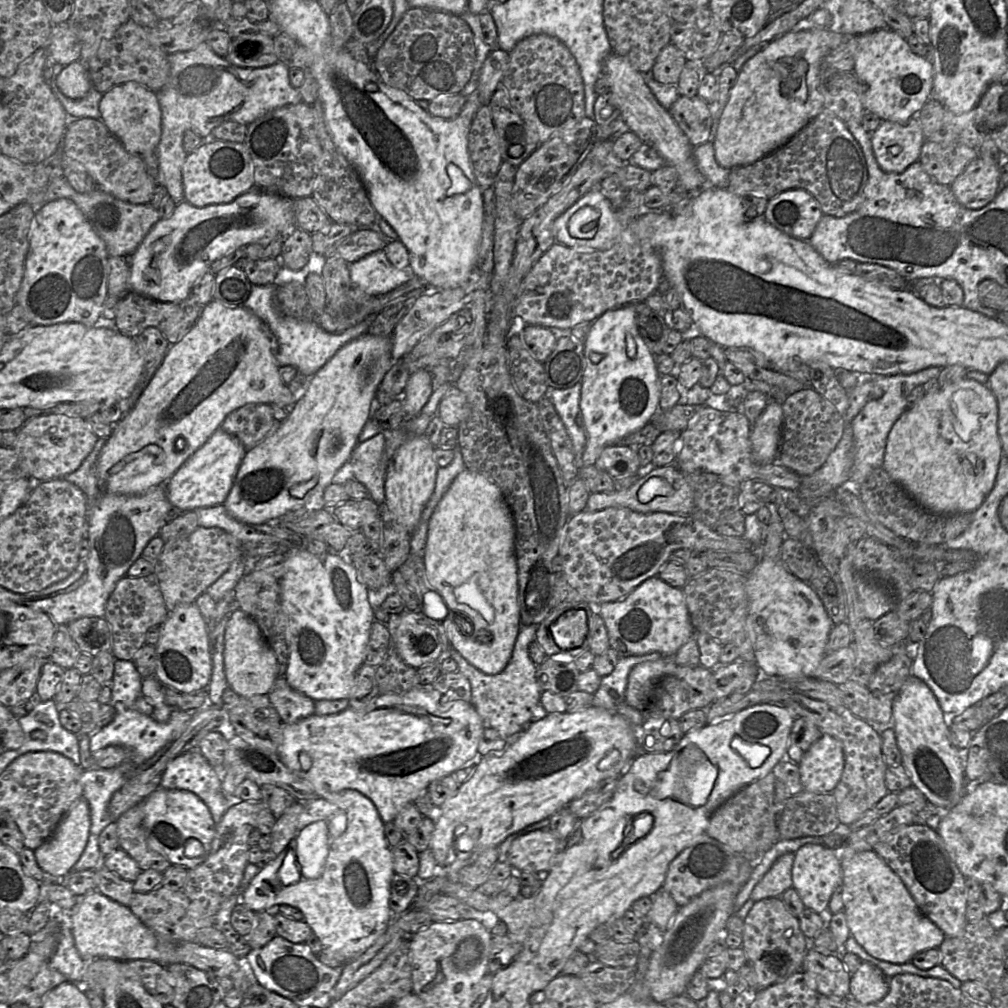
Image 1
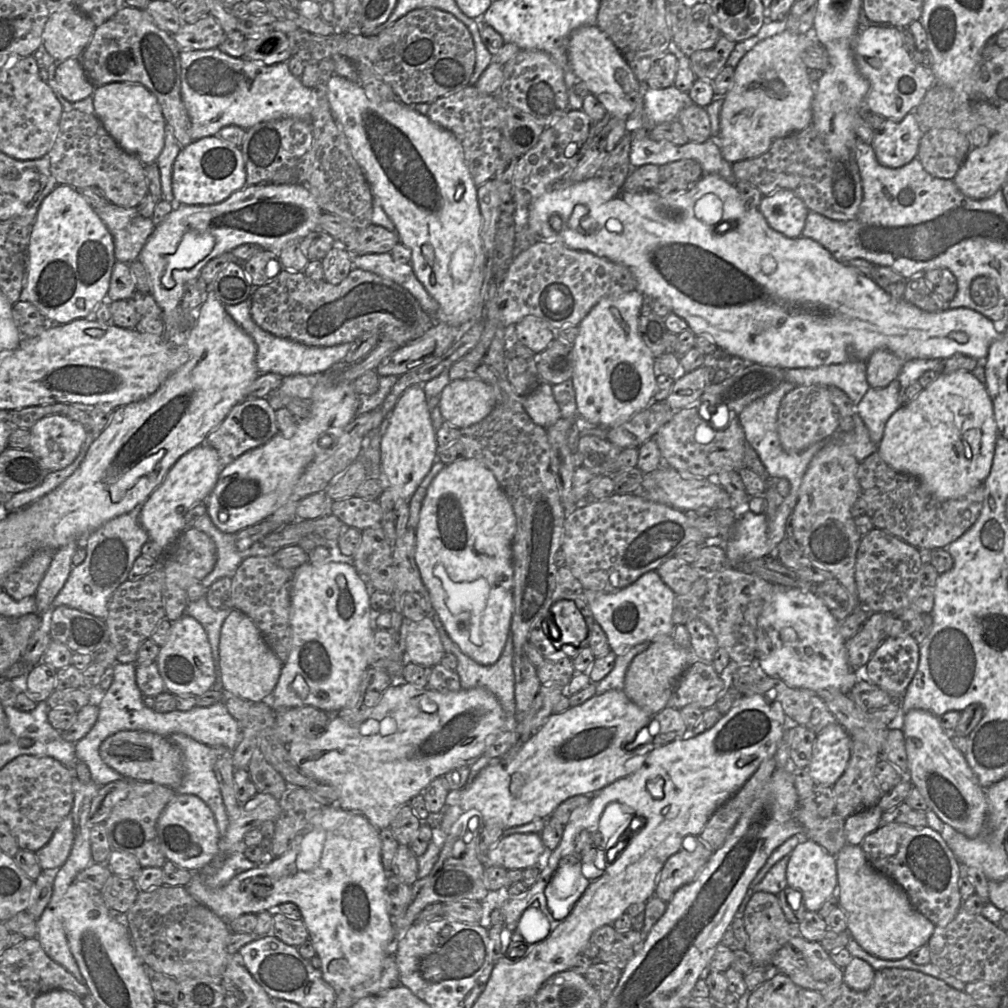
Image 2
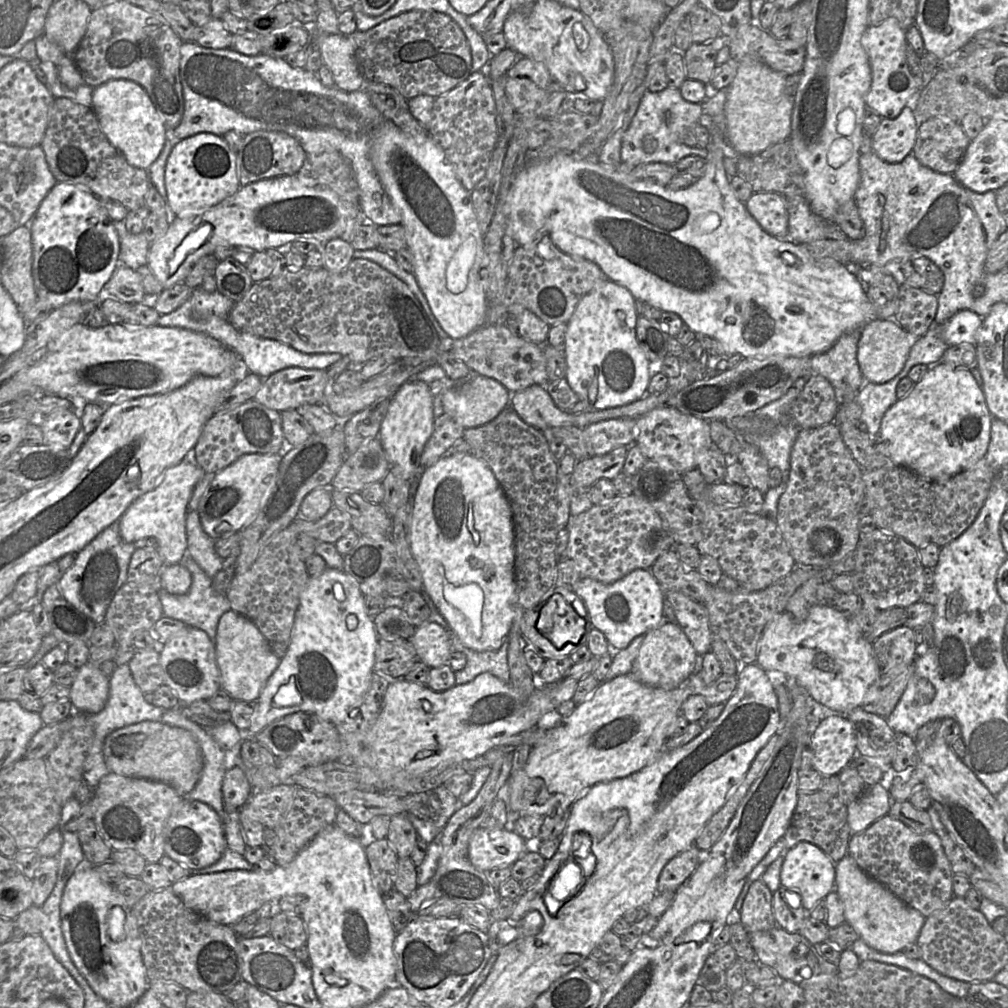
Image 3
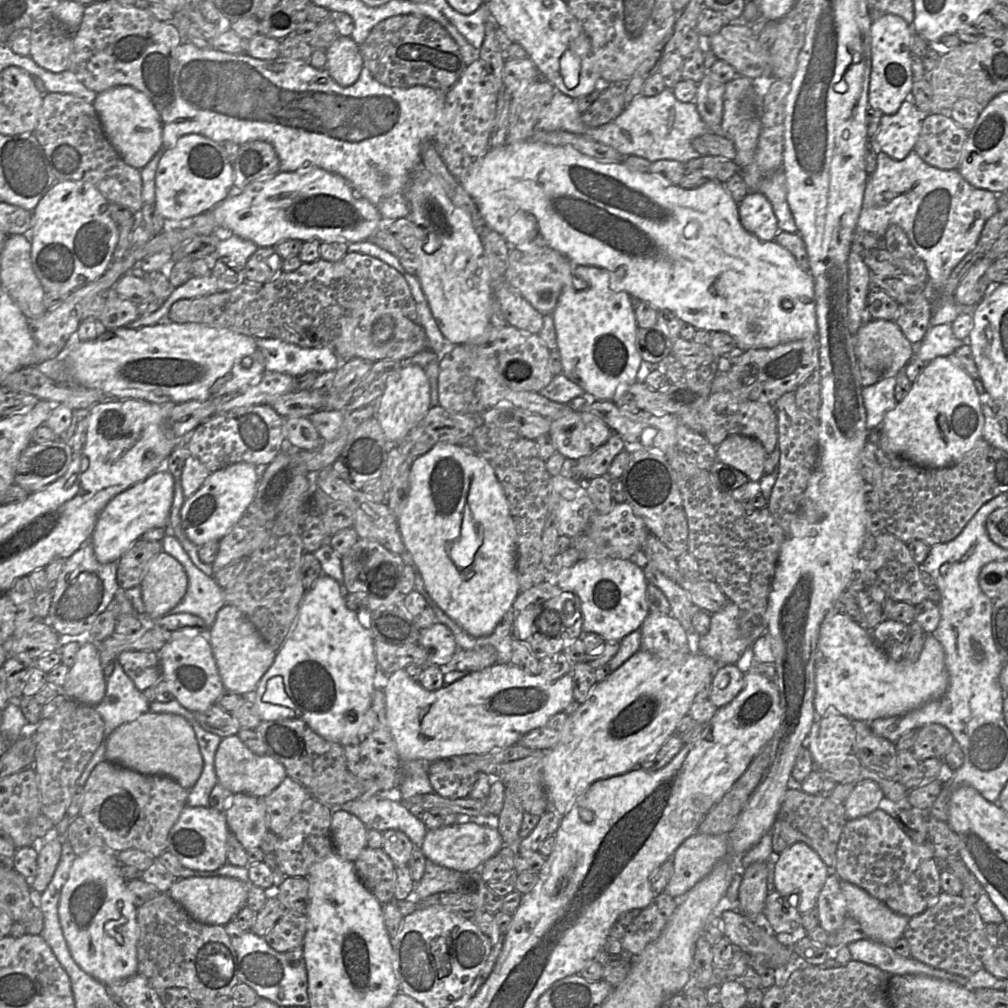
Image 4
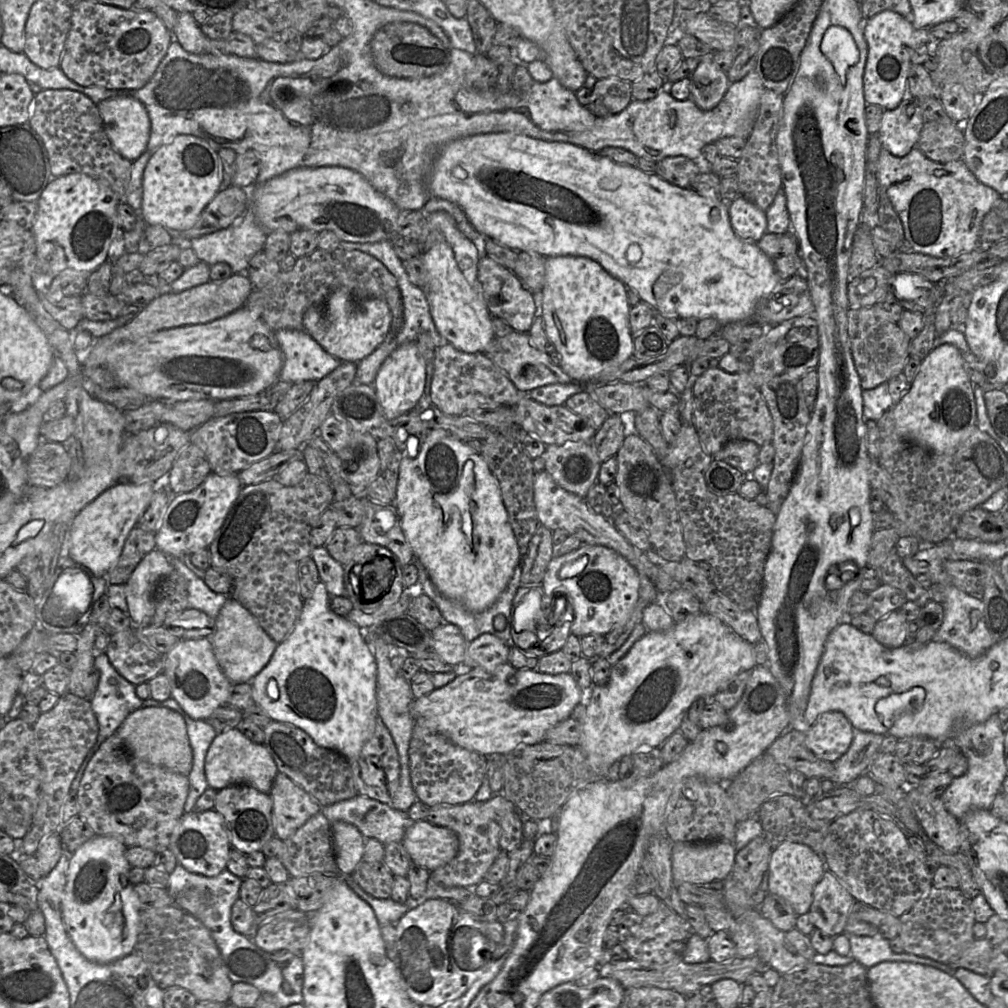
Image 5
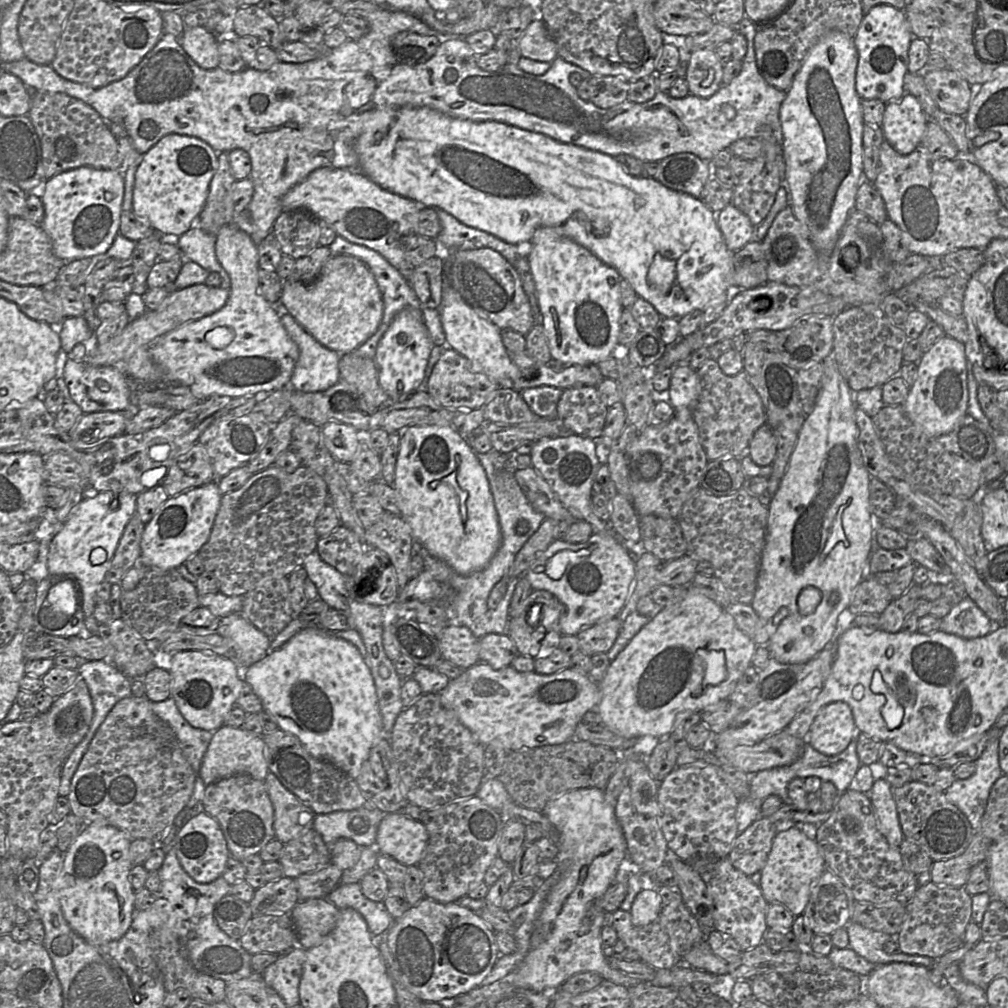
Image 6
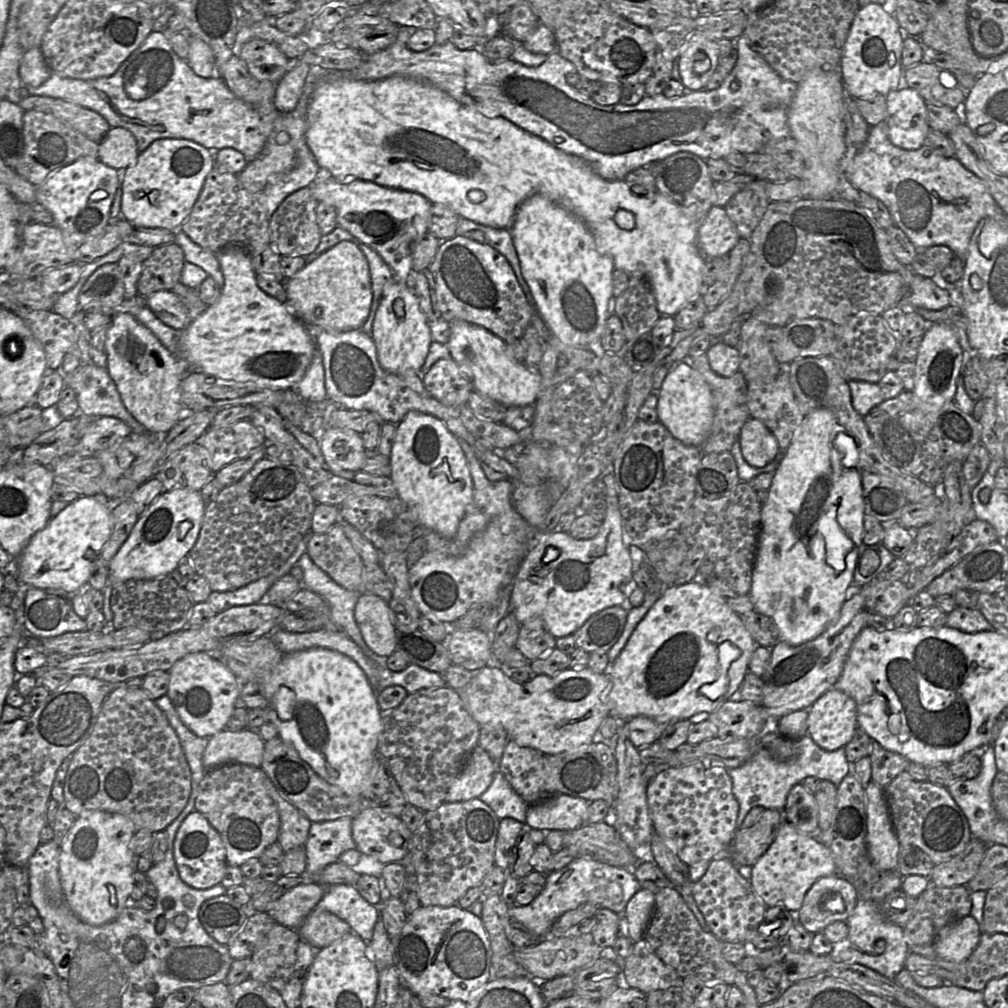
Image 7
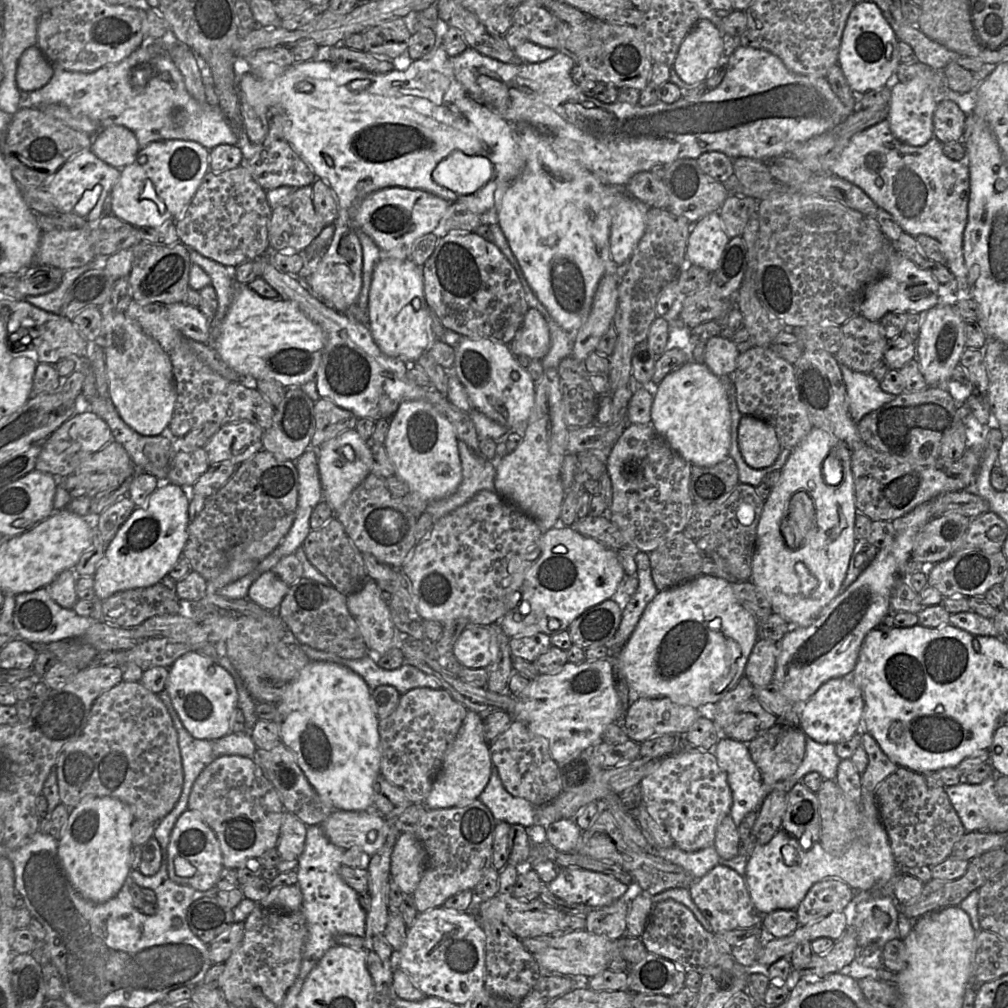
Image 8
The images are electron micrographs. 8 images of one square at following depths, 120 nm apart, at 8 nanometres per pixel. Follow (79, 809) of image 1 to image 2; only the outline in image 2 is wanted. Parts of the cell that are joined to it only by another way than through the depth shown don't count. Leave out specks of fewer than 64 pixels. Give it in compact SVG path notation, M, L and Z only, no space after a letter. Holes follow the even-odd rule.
M71 815L64 818L51 840L35 854L42 870L59 869L67 861L75 839Z

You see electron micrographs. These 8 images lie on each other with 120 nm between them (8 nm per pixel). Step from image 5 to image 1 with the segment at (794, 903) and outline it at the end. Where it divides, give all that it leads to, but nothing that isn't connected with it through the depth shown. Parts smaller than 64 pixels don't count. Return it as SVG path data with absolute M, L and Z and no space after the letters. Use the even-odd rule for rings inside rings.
M805 844L795 853L792 867L793 887L798 892L805 908L818 914L828 914L828 905L834 891L842 886L842 867L837 851L818 844Z

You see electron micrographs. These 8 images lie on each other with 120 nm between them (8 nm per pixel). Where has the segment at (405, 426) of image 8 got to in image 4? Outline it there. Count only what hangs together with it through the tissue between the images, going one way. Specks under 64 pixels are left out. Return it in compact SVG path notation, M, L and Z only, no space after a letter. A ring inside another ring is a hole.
M438 443L410 466L409 484L408 500L398 518L399 531L409 555L409 562L413 563L421 574L425 588L432 599L452 620L474 637L490 635L505 614L512 609L513 603L520 593L517 575L517 531L504 489L496 477L494 469L478 453L468 452L457 444Z

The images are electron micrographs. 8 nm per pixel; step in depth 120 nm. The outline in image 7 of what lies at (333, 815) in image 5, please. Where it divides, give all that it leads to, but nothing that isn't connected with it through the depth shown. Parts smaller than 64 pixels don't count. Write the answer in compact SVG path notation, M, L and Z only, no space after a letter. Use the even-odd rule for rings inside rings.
M351 817L311 822L308 838L304 844L306 853L304 875L307 878L318 877L328 864L337 862L343 852L356 848L351 825Z

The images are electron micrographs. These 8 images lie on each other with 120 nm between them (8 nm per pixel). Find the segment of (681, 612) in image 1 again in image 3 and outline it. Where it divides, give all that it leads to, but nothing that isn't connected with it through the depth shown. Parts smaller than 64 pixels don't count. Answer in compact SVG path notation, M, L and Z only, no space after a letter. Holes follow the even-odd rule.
M635 569L611 584L580 578L572 591L584 602L594 628L604 634L613 650L626 648L635 637L645 635L664 621L665 590L650 569Z

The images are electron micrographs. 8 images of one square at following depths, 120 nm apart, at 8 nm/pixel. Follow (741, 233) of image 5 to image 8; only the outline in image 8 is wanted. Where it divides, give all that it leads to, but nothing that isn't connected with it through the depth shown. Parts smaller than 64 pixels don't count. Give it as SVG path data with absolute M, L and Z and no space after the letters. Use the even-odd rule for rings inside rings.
M718 211L693 223L686 247L686 262L713 273L719 266L730 238L725 233Z

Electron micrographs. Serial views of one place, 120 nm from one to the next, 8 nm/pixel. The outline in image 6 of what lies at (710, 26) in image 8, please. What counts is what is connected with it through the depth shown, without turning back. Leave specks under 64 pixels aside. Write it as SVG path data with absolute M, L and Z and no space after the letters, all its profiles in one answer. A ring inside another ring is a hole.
M700 49L691 53L684 53L687 55L687 67L685 79L688 83L690 94L708 98L715 94L722 86L723 65L719 60L715 50Z

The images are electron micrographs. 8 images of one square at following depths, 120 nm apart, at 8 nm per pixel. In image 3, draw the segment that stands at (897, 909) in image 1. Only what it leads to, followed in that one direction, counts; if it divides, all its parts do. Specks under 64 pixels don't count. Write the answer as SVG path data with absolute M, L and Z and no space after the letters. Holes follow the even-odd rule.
M848 853L835 863L835 891L843 904L845 922L850 924L859 938L871 948L882 953L893 954L903 951L911 943L916 943L926 917L904 903L882 883L867 875Z

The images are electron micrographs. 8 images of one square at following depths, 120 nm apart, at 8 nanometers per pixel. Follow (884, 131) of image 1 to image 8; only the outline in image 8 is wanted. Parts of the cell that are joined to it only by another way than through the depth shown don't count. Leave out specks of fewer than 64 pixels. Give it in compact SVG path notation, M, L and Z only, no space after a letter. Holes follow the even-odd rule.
M921 78L909 82L899 82L890 93L887 120L893 136L900 142L910 146L923 146L929 142L933 134L933 115L937 103L934 92Z

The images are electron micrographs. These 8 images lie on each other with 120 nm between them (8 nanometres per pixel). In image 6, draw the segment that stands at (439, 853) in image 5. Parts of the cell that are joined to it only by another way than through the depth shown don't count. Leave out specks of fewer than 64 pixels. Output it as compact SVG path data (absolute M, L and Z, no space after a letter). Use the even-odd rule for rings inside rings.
M402 812L387 813L382 818L376 835L375 848L408 866L422 859L428 842L428 833L421 821Z

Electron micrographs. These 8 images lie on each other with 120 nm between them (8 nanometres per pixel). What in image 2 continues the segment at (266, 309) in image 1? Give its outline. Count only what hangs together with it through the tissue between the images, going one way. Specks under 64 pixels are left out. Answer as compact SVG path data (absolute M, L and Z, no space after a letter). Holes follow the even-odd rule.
M251 299L235 305L226 305L228 315L253 339L256 345L256 367L263 374L274 373L283 377L293 375L314 375L328 371L341 362L349 352L352 343L331 347L313 347L280 338L260 328L251 317Z

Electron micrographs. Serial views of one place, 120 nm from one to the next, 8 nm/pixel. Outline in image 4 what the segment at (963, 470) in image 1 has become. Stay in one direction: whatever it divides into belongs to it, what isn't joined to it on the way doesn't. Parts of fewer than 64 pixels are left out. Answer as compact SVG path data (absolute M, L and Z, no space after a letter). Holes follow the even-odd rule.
M936 357L932 361L925 364L922 372L917 376L915 381L911 384L910 391L903 397L903 399L897 402L896 406L886 412L882 424L880 426L880 431L882 431L892 449L892 452L911 461L914 464L927 468L944 468L958 462L969 450L971 450L975 443L982 438L982 431L984 426L984 417L982 413L982 404L980 400L980 395L974 385L974 379L958 364L952 361L949 357Z

